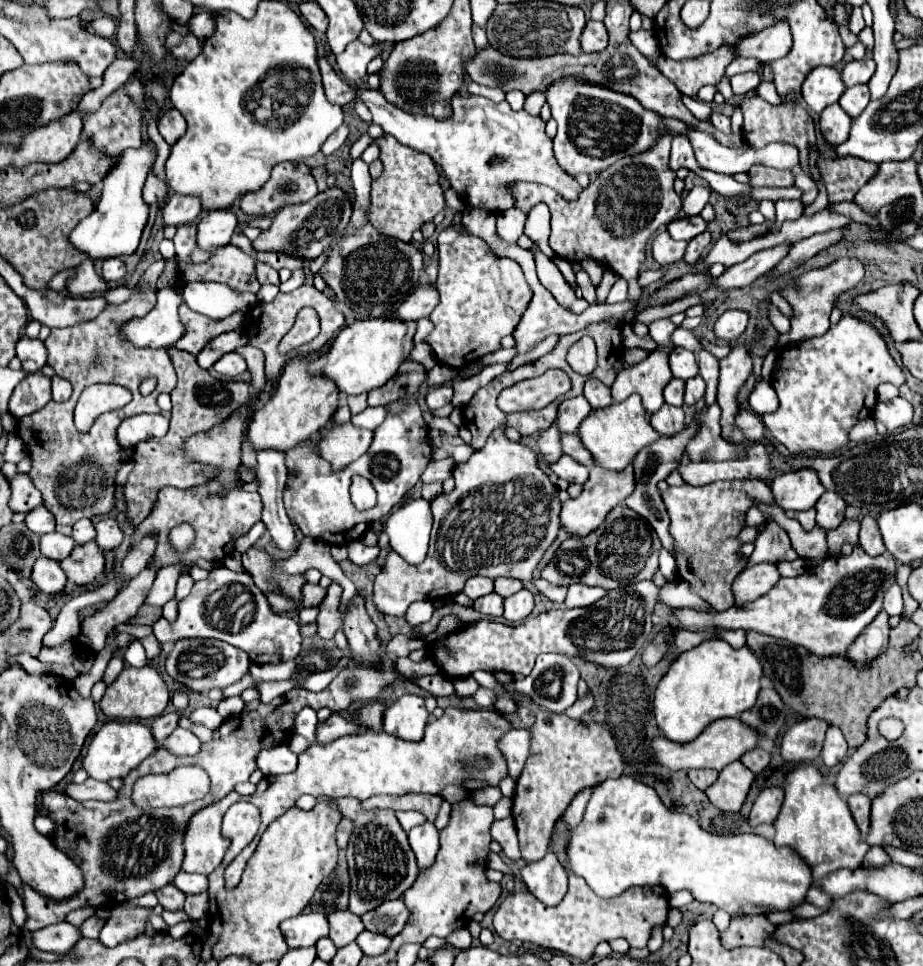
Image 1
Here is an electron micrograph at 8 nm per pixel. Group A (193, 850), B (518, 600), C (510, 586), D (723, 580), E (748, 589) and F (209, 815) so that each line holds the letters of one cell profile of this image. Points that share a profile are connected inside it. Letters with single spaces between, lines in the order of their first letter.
A F
B
C
D
E

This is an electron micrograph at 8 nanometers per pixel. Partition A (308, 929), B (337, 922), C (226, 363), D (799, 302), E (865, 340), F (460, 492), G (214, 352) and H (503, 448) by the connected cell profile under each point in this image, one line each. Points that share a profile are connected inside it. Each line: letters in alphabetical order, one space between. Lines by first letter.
A
B
C
D
E
F H
G

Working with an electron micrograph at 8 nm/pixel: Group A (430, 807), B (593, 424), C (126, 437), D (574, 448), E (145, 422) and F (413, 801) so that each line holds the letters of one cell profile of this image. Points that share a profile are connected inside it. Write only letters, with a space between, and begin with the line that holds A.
A F
B
C E
D

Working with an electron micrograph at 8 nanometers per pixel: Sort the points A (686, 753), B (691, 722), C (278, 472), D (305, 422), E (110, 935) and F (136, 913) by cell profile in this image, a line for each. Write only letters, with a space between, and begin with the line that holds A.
A
B
C
D
E F

